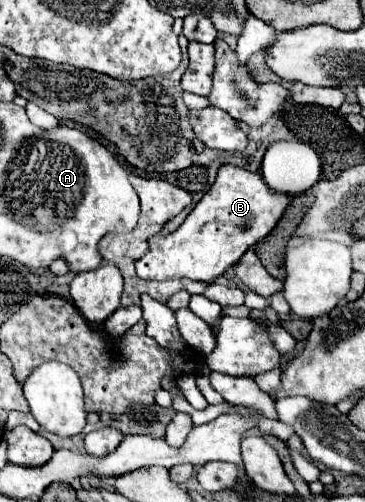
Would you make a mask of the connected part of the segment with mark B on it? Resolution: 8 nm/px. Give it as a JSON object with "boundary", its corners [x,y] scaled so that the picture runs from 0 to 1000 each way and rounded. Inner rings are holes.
{"boundary":[[[608,329],[586,369],[537,404],[504,444],[460,468],[422,468],[405,476],[411,496],[373,520],[373,544],[384,556],[422,560],[526,556],[586,564],[586,556],[614,548],[625,532],[641,532],[690,488],[740,468],[789,404],[789,392],[745,384],[707,345]]]}

